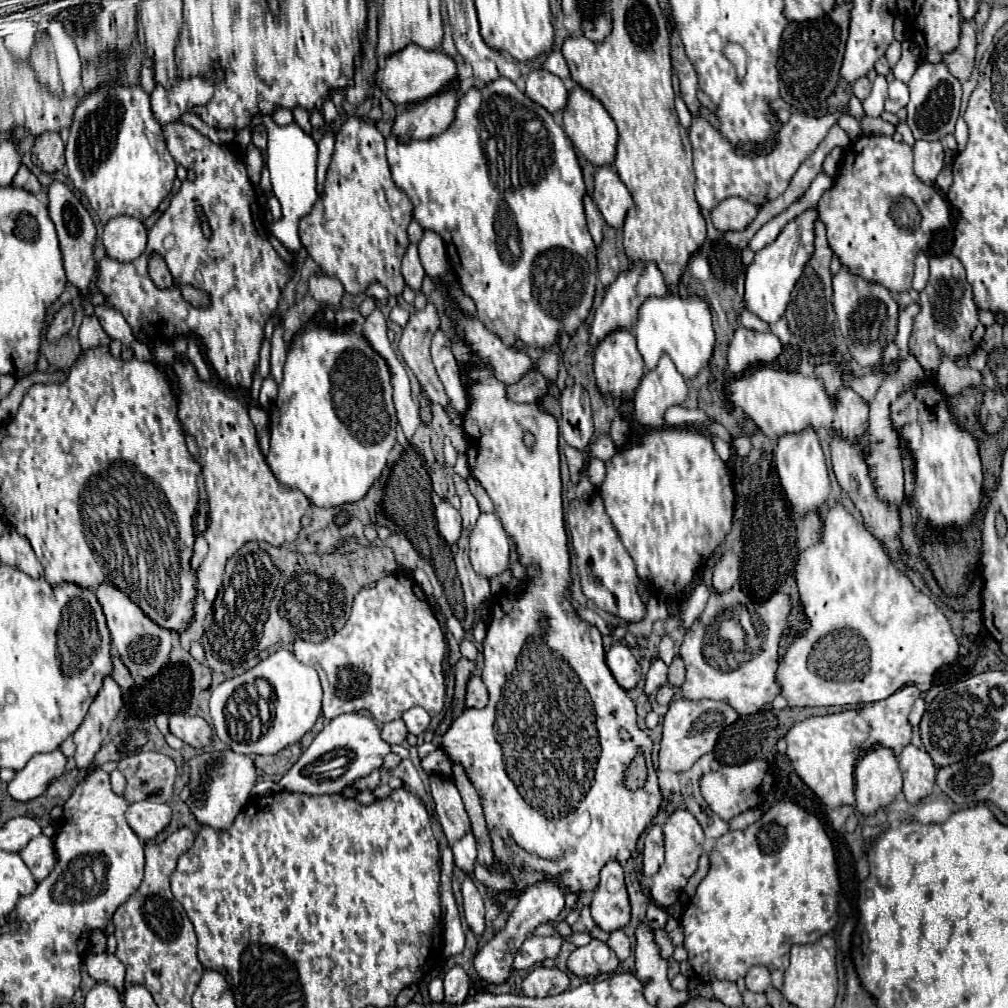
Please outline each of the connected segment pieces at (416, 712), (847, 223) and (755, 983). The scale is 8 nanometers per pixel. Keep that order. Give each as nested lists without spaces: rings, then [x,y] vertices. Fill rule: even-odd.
[[[418,706],[412,708],[412,710],[408,710],[408,712],[402,716],[402,720],[406,722],[408,732],[414,734],[414,736],[420,736],[420,734],[428,728],[428,724],[430,724],[428,712],[426,712],[424,708],[418,708]]]
[[[868,136],[862,142],[860,138],[854,140],[850,150],[844,152],[842,170],[834,186],[818,202],[820,220],[828,230],[828,244],[840,264],[866,282],[882,284],[890,292],[910,290],[916,254],[929,248],[934,232],[950,226],[946,198],[936,186],[928,186],[936,182],[942,166],[942,142],[916,142],[912,172],[912,148],[908,144],[894,142],[890,136]],[[898,196],[908,196],[918,206],[922,220],[916,232],[900,228],[890,216],[890,206]]]
[[[754,966],[746,974],[746,986],[752,992],[766,992],[770,986],[770,972],[764,966]]]

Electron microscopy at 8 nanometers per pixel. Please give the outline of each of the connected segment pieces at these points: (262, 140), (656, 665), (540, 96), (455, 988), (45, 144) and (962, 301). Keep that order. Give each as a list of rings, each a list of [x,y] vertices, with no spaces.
[[[259,125],[254,132],[252,132],[252,142],[254,146],[263,151],[267,148],[267,132],[264,125]]]
[[[654,658],[652,666],[650,666],[648,674],[646,674],[646,688],[644,688],[644,692],[650,696],[660,686],[664,686],[666,684],[666,674],[668,674],[668,666],[660,658]]]
[[[534,70],[528,76],[526,94],[536,104],[544,106],[550,114],[562,110],[568,102],[568,90],[566,90],[564,82],[546,70]]]
[[[452,966],[444,974],[444,1002],[460,1004],[468,996],[468,990],[470,990],[470,980],[466,972],[460,966]]]
[[[42,134],[32,148],[32,162],[42,172],[54,174],[64,166],[64,142],[60,134]]]
[[[952,254],[938,256],[930,260],[930,280],[920,292],[918,304],[922,312],[914,318],[914,332],[910,336],[910,352],[916,356],[920,366],[934,374],[940,364],[940,356],[946,354],[950,360],[964,356],[964,352],[974,352],[977,342],[981,342],[984,326],[978,322],[978,308],[972,302],[972,286],[964,278],[964,266]]]

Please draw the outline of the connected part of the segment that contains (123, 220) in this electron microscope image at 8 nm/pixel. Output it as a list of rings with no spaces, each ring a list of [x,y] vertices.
[[[116,216],[104,226],[106,254],[118,262],[132,262],[146,250],[146,228],[130,216]]]

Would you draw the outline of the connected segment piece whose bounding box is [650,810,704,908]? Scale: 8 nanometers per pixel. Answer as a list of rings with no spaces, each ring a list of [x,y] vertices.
[[[676,810],[664,824],[664,842],[666,842],[666,860],[660,866],[658,874],[652,878],[652,898],[660,906],[670,906],[678,900],[680,890],[686,886],[688,878],[696,872],[698,868],[698,858],[702,856],[704,850],[704,832],[700,830],[700,824],[688,810]]]

